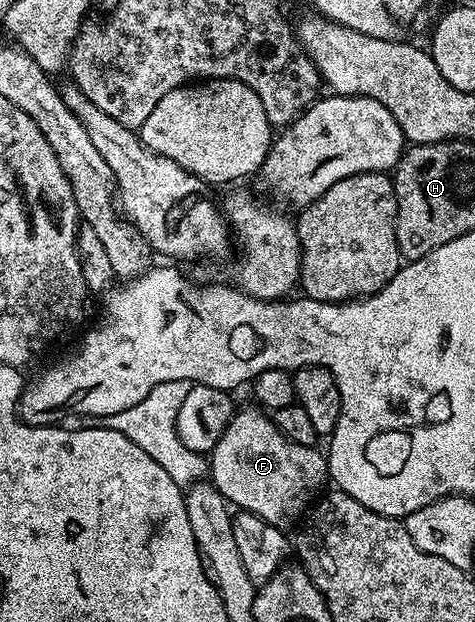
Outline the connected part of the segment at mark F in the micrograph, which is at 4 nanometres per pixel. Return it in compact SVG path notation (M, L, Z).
M260 407L252 408L238 408L227 423L227 429L223 431L211 454L211 480L230 506L259 515L259 519L285 529L297 516L300 518L310 508L311 502L318 496L317 488L327 481L327 457L322 450L320 453L320 448L300 445L287 439L287 435L279 431L279 427L266 410Z

